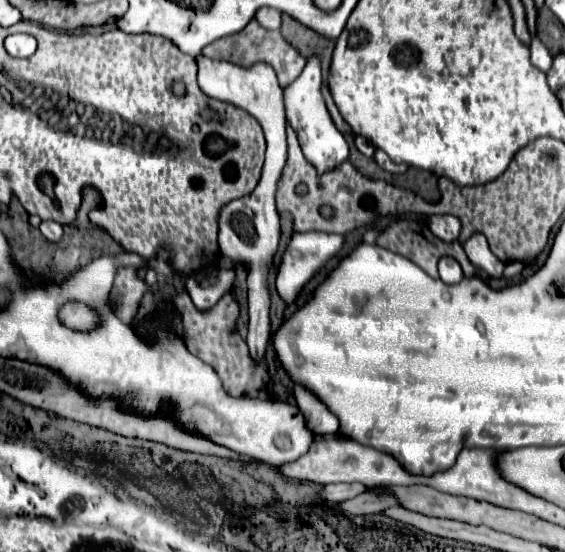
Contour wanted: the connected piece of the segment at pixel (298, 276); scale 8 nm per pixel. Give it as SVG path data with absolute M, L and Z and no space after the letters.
M308 231L308 233L292 233L292 239L288 243L288 249L282 257L282 263L278 267L278 275L276 275L276 289L280 293L280 297L286 303L292 303L298 295L298 291L304 287L304 283L332 257L340 251L344 243L342 235L334 235L334 233L320 233L320 231Z

